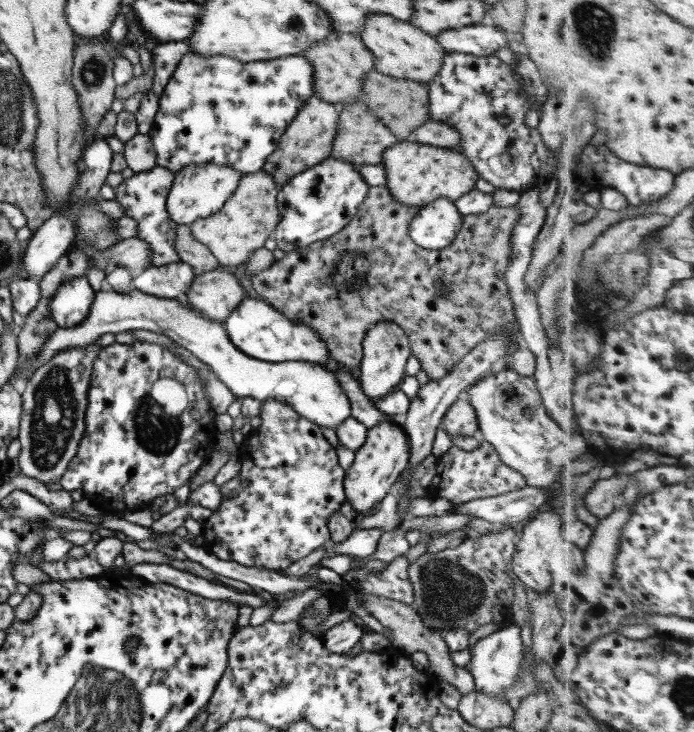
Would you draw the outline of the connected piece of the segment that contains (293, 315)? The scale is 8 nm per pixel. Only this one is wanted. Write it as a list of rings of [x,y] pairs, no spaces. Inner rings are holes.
[[[386,185],[370,186],[368,187],[365,199],[363,199],[363,202],[359,205],[355,216],[351,218],[340,232],[331,235],[330,238],[327,238],[326,240],[313,242],[311,245],[285,253],[284,258],[274,261],[266,270],[263,270],[250,278],[251,288],[257,292],[257,295],[261,297],[262,301],[268,303],[277,311],[282,312],[283,315],[289,317],[291,321],[301,321],[303,325],[311,327],[311,329],[313,329],[313,331],[325,341],[325,347],[327,347],[327,351],[329,351],[330,358],[333,358],[333,360],[336,360],[339,364],[347,367],[347,369],[359,367],[362,357],[362,338],[365,336],[367,328],[377,320],[391,321],[403,329],[403,333],[405,333],[405,337],[407,337],[409,343],[409,350],[420,363],[420,368],[425,372],[429,381],[439,381],[447,374],[450,374],[454,370],[457,362],[463,358],[463,355],[467,354],[471,348],[475,348],[479,342],[483,342],[483,340],[485,340],[489,334],[493,334],[495,330],[507,330],[507,332],[511,334],[509,335],[509,342],[511,343],[509,343],[509,347],[507,347],[507,353],[505,353],[504,358],[499,360],[490,371],[483,376],[480,376],[477,380],[481,381],[497,371],[509,369],[511,362],[510,355],[519,348],[519,345],[522,345],[520,342],[518,322],[514,315],[512,301],[508,294],[509,290],[507,290],[504,276],[507,264],[510,262],[511,252],[508,241],[510,238],[511,227],[515,225],[515,221],[517,221],[517,217],[519,217],[517,206],[513,205],[507,206],[507,208],[499,208],[499,206],[493,206],[493,204],[491,204],[483,214],[469,214],[469,216],[462,217],[461,229],[456,238],[451,242],[450,246],[439,251],[427,251],[421,249],[419,246],[416,246],[411,241],[411,238],[409,238],[409,235],[406,234],[407,222],[411,220],[417,212],[419,212],[418,207],[405,206],[405,204],[401,204],[401,202],[395,202],[393,196],[389,194]],[[441,281],[445,283],[445,287],[447,287],[449,292],[449,295],[444,298],[438,298],[435,295],[437,285],[443,285],[441,284]]]

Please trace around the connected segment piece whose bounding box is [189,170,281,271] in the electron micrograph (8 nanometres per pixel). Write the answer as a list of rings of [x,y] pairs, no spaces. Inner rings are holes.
[[[263,170],[242,174],[233,194],[215,214],[191,222],[190,235],[212,253],[220,269],[239,269],[249,259],[251,252],[264,247],[281,218],[276,206],[278,188],[271,174]]]

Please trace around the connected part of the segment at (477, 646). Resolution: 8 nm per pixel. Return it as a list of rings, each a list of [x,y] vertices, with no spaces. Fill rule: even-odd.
[[[508,624],[493,633],[478,639],[476,643],[468,648],[471,655],[469,662],[469,673],[473,677],[474,690],[481,691],[485,694],[496,696],[503,694],[507,688],[511,688],[519,674],[521,674],[521,653],[522,645],[519,637],[519,627],[515,624]]]

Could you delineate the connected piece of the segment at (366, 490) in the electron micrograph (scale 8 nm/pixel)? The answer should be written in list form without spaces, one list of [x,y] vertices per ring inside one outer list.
[[[383,420],[377,426],[373,425],[366,429],[365,442],[354,452],[354,459],[347,468],[343,477],[343,490],[345,492],[346,510],[352,515],[369,515],[375,512],[373,506],[379,505],[385,494],[391,492],[391,484],[402,474],[409,458],[409,444],[407,436],[396,422]]]

